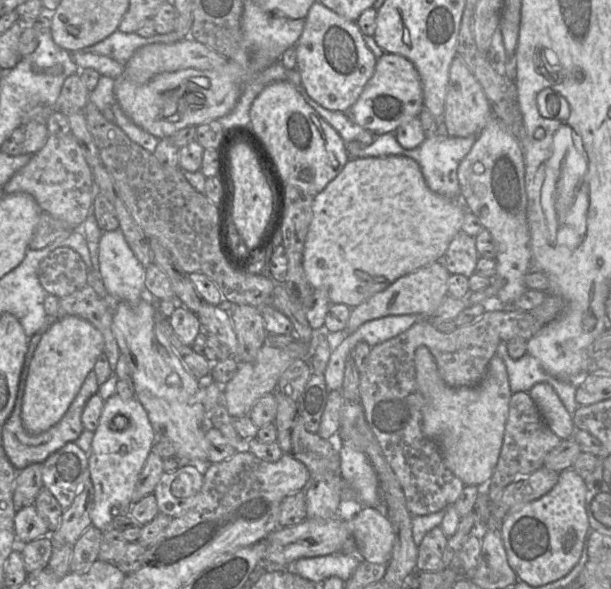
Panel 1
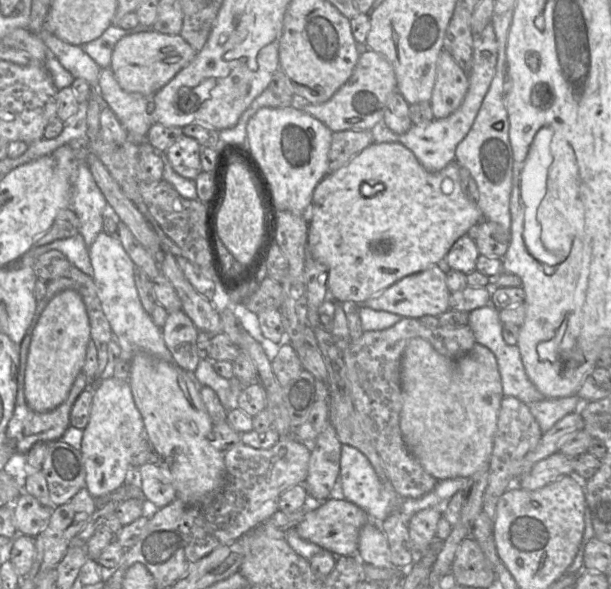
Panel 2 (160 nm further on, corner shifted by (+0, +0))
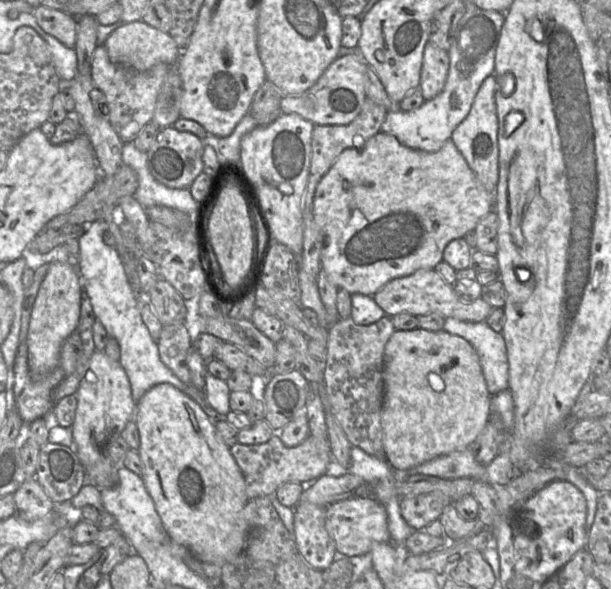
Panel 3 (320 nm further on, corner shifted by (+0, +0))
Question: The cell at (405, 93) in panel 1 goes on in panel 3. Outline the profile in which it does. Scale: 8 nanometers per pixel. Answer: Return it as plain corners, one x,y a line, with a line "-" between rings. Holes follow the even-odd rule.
358,51
339,55
323,72
317,82
299,95
283,96
279,110
282,114
297,114
314,125
346,125
360,113
366,100
364,79
370,67

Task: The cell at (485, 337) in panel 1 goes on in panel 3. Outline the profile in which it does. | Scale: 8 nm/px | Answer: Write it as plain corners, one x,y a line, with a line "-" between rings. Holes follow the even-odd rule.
385,315
369,325
358,325
351,317
338,319
328,329
324,385
332,413
351,446
380,460
385,459
381,409
383,405
383,367
385,346
395,331
392,316

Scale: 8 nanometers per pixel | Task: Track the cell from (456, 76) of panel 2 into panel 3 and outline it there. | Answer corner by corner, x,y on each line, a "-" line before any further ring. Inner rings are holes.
431,42
423,51
419,90
424,100
431,100
443,89
449,69
448,53

